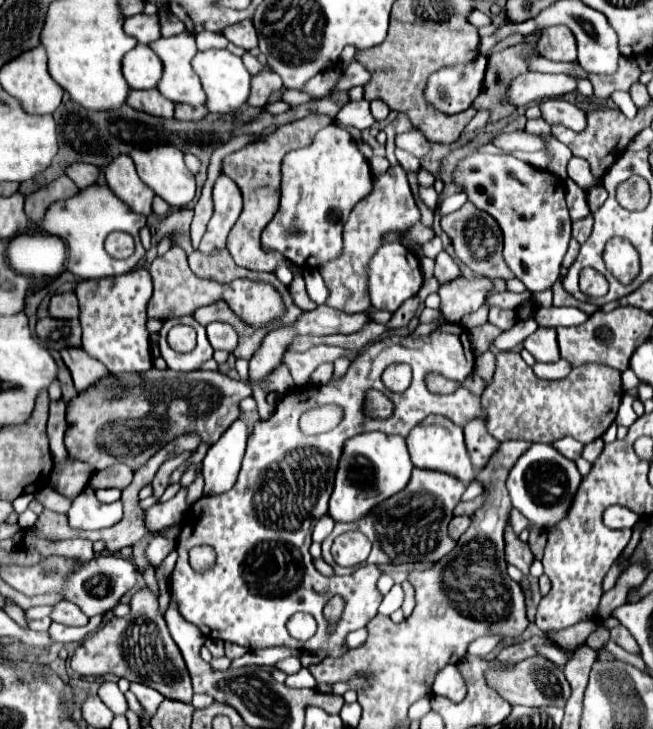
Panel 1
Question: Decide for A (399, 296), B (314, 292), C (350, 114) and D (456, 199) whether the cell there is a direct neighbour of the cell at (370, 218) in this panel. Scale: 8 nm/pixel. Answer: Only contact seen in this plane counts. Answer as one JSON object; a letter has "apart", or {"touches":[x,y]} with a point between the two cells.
{"A":{"touches":[366,276]},"B":{"touches":[325,283]},"C":"apart","D":"apart"}

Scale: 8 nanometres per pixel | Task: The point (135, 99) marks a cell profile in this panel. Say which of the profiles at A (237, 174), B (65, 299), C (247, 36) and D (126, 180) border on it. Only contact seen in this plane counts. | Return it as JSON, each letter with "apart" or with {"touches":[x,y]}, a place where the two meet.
{"A":"apart","B":"apart","C":"apart","D":"apart"}

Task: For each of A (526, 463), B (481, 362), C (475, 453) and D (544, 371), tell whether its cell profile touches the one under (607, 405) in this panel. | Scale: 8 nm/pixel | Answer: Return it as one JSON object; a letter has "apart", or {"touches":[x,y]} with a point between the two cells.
{"A":{"touches":[542,442]},"B":{"touches":[494,371]},"C":{"touches":[488,432]},"D":{"touches":[549,379]}}

